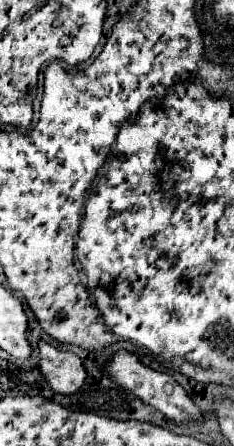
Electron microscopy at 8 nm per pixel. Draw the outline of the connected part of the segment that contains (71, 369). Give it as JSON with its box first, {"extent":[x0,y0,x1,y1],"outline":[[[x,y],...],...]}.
{"extent":[39,342,87,394],"outline":[[[39,342],[39,356],[41,374],[47,378],[55,392],[75,394],[83,386],[87,372],[83,368],[83,360],[77,354],[61,350],[47,342]]]}

